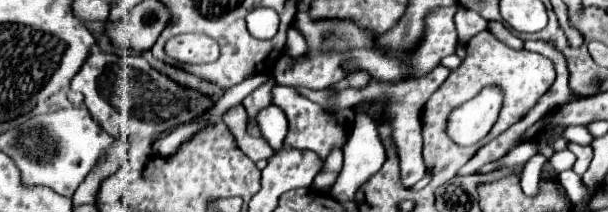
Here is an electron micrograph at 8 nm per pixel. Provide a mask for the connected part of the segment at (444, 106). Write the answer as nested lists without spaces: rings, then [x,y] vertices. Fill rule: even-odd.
[[[480,31],[478,35],[474,35],[468,41],[466,47],[468,47],[466,61],[458,69],[454,69],[450,73],[450,77],[444,81],[444,85],[430,97],[430,101],[426,103],[426,109],[424,109],[424,117],[422,117],[424,119],[424,133],[422,133],[424,135],[424,159],[432,173],[432,181],[426,187],[426,189],[430,189],[430,193],[434,193],[442,183],[452,179],[458,173],[458,169],[466,161],[470,161],[480,147],[486,145],[486,141],[492,141],[502,131],[506,131],[510,125],[520,121],[536,105],[536,101],[552,87],[554,77],[556,77],[554,65],[550,59],[546,59],[544,55],[538,55],[538,53],[530,53],[526,49],[522,49],[522,51],[510,49],[508,45],[498,41],[490,31]],[[484,85],[498,85],[504,89],[504,107],[500,111],[500,117],[498,117],[496,125],[492,127],[492,131],[476,145],[472,145],[472,147],[454,145],[454,141],[450,141],[446,135],[448,113],[464,101],[472,99]]]

